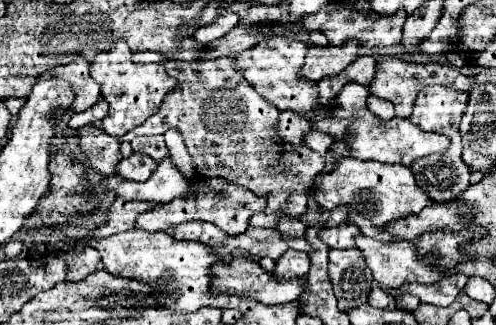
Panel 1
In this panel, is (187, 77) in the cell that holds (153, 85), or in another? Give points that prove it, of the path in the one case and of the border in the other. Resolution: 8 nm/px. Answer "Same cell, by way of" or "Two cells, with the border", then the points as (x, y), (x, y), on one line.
Two cells, with the border (118, 139), (136, 127), (141, 126), (149, 117), (158, 113), (165, 95), (170, 90), (176, 88), (177, 80), (166, 72), (163, 64)

